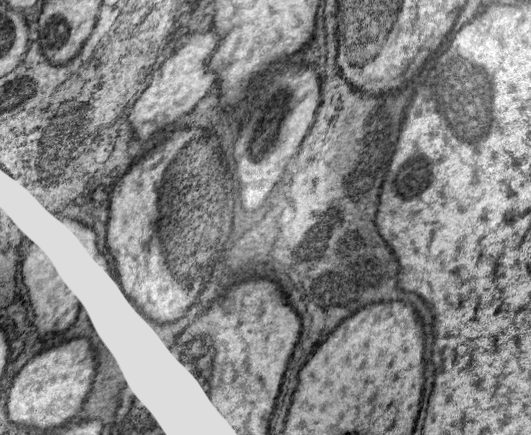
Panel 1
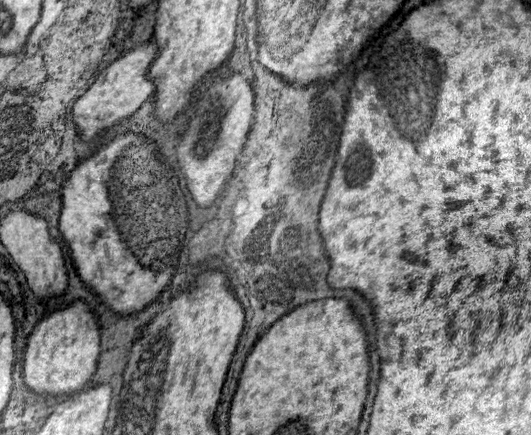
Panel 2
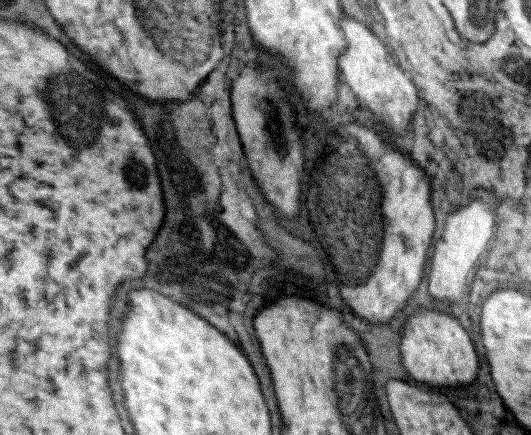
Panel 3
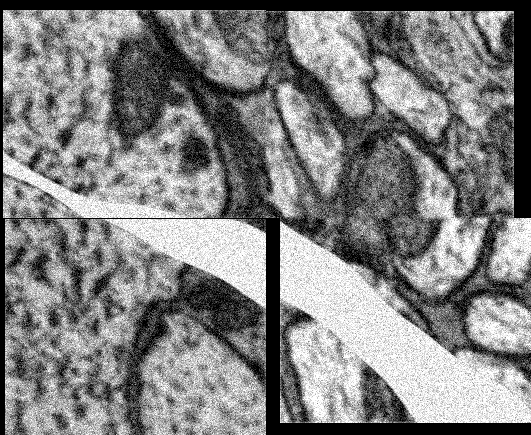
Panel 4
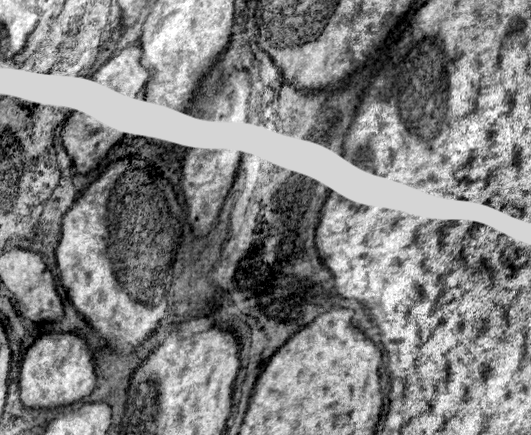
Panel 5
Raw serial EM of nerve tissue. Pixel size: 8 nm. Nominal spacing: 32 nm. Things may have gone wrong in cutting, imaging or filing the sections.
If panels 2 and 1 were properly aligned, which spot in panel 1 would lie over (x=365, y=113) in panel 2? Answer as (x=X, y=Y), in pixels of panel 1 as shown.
(x=421, y=128)

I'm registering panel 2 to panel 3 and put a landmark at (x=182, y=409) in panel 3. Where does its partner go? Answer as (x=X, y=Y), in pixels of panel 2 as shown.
(x=321, y=394)

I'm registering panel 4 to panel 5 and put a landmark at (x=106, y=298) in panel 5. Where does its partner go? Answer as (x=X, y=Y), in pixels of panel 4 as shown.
(x=444, y=258)

